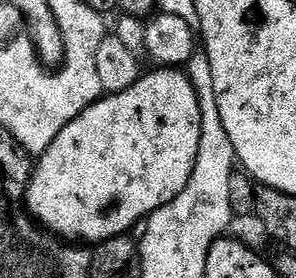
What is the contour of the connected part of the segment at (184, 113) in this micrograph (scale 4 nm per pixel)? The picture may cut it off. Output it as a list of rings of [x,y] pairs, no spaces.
[[[154,69],[139,74],[137,81],[128,89],[124,89],[115,95],[106,95],[84,109],[80,117],[76,117],[61,133],[52,141],[52,145],[37,160],[30,177],[30,187],[26,191],[26,209],[31,216],[47,231],[61,237],[66,241],[81,241],[86,245],[97,245],[106,239],[115,239],[118,235],[126,235],[134,226],[141,224],[143,220],[154,214],[164,205],[168,205],[188,185],[192,177],[193,167],[197,161],[197,150],[200,149],[201,139],[201,111],[200,101],[197,100],[196,89],[185,70],[182,69]]]

